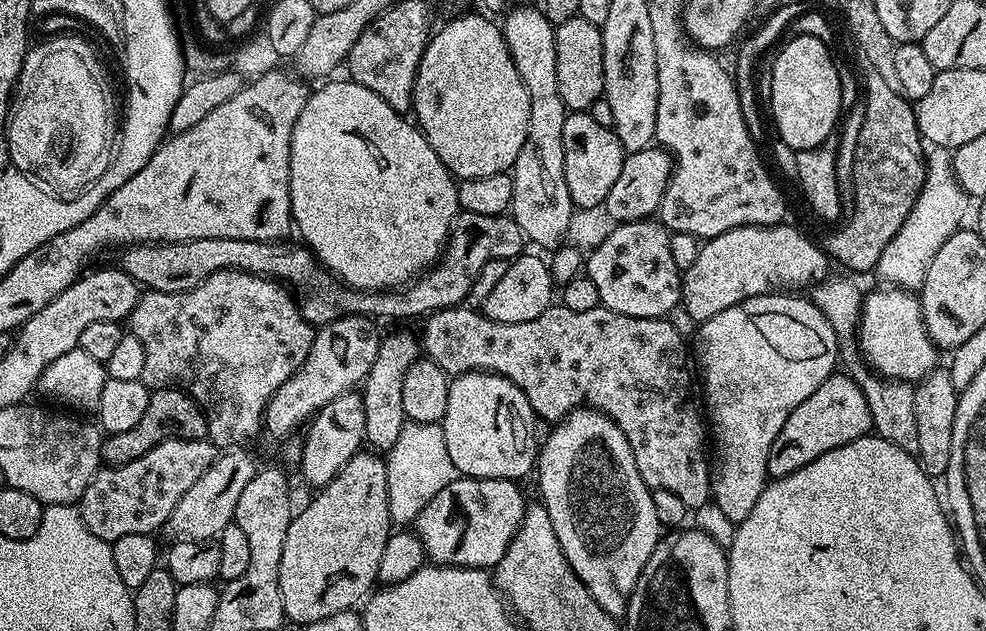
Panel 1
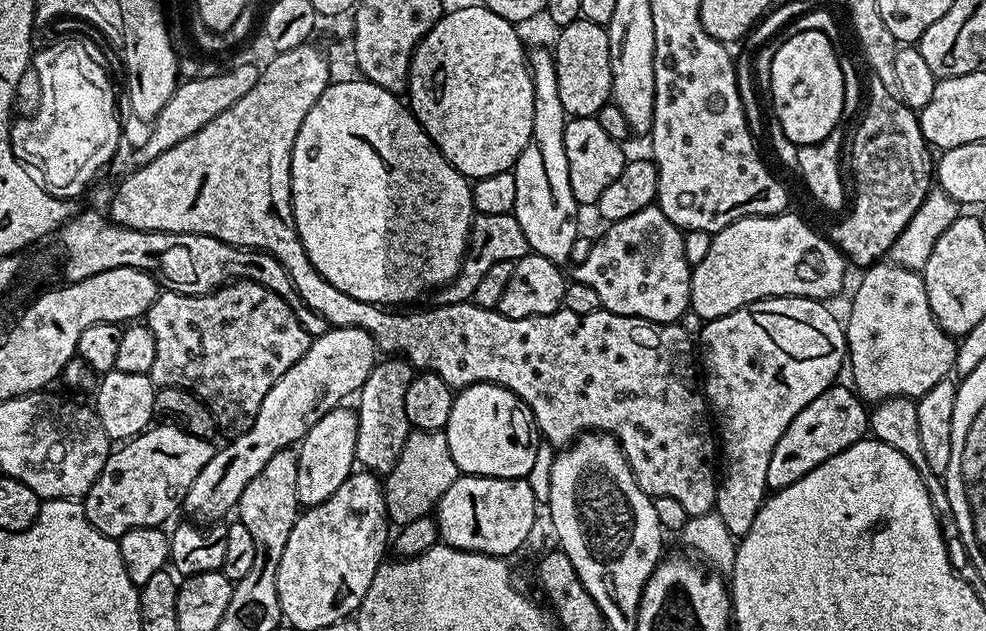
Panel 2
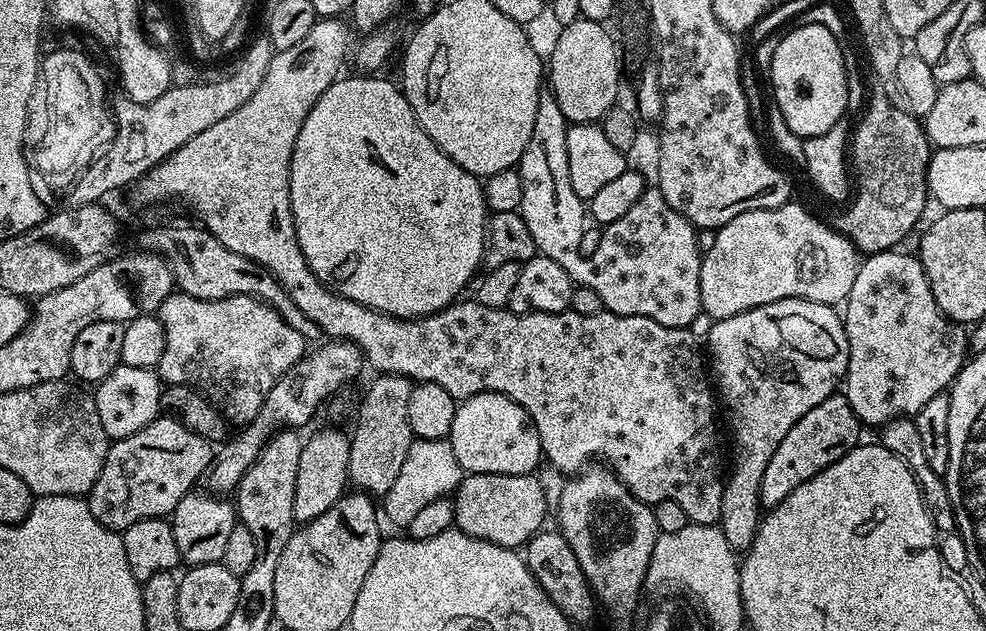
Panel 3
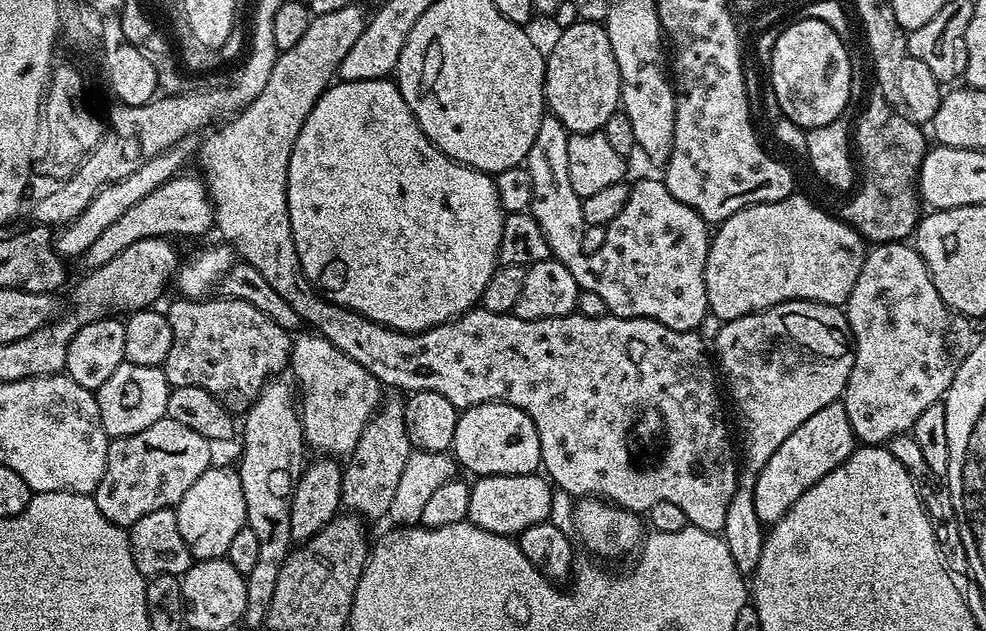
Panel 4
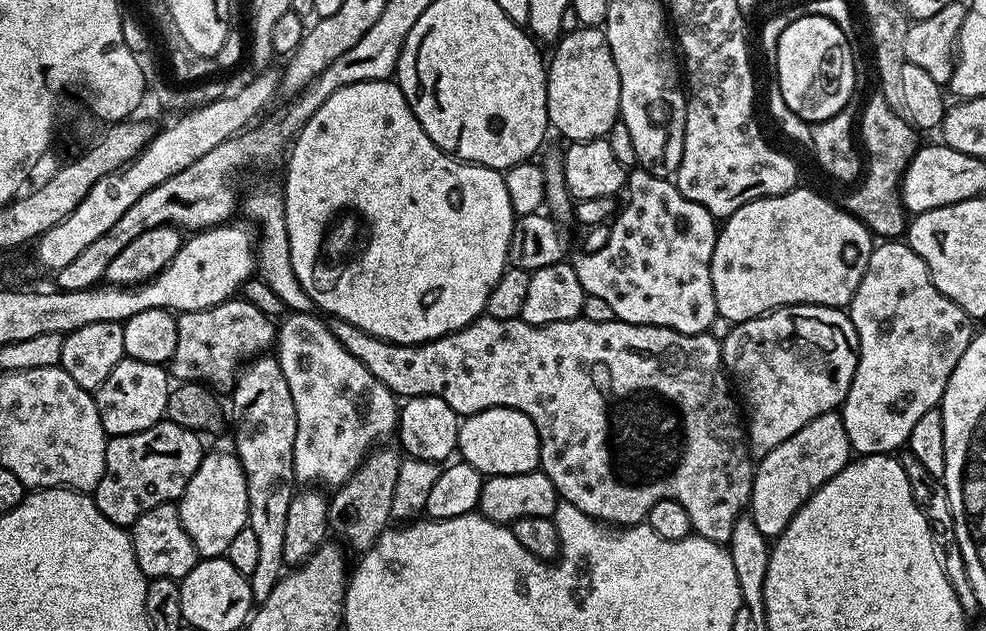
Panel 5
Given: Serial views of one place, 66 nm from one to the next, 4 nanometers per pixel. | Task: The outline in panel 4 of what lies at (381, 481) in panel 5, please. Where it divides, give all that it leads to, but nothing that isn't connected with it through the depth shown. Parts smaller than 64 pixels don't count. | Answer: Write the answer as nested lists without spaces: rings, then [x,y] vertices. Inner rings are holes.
[[[396,394],[389,396],[392,397],[381,403],[372,421],[362,430],[356,449],[346,457],[342,468],[341,505],[366,520],[387,515],[407,459],[414,451],[406,434],[404,400]]]

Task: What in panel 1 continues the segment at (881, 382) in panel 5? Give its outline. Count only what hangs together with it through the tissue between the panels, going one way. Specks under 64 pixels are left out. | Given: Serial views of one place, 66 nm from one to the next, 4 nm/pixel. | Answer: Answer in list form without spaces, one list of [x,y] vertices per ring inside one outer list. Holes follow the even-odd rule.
[[[879,287],[869,296],[867,293],[860,306],[860,354],[864,357],[865,364],[881,377],[918,382],[938,366],[938,349],[924,325],[920,297],[907,288]]]

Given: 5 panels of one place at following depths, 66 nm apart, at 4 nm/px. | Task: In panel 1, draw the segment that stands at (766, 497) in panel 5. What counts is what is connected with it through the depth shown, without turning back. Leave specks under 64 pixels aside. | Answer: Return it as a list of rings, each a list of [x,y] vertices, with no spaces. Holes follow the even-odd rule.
[[[833,374],[786,418],[786,426],[778,430],[778,438],[774,438],[774,446],[770,446],[768,474],[772,480],[782,478],[786,474],[794,474],[802,466],[814,462],[814,458],[822,458],[830,450],[838,446],[846,446],[846,442],[856,442],[858,438],[872,432],[870,406],[862,394],[862,390],[847,374]]]

